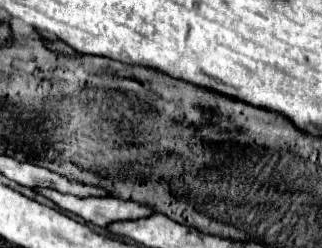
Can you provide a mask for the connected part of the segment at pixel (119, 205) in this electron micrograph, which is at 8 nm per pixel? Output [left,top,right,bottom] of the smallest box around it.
[33,188,151,228]

